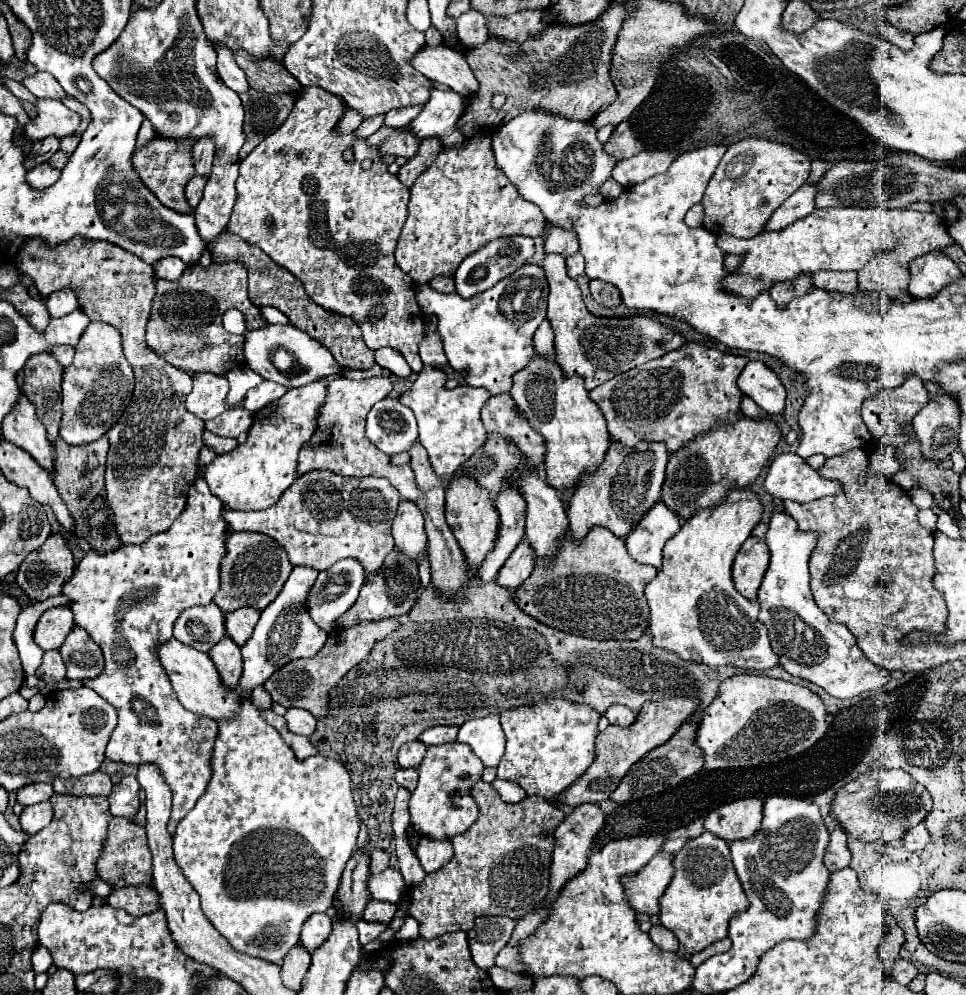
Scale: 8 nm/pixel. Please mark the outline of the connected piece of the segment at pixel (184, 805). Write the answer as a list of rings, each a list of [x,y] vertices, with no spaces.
[[[204,445],[198,455],[198,475],[188,491],[186,509],[180,513],[180,517],[172,523],[168,531],[156,533],[152,539],[148,539],[142,545],[120,545],[118,549],[108,553],[94,549],[88,551],[74,569],[72,579],[68,579],[68,583],[64,585],[64,593],[62,593],[72,601],[68,607],[74,613],[76,625],[88,631],[92,641],[104,653],[104,663],[106,663],[104,671],[94,679],[82,681],[82,685],[94,689],[118,711],[118,725],[108,741],[106,759],[124,761],[132,765],[152,761],[162,769],[174,793],[172,817],[168,823],[170,833],[176,831],[180,819],[184,819],[184,815],[196,805],[196,799],[204,795],[208,787],[208,779],[212,779],[212,767],[210,767],[212,743],[216,739],[216,727],[218,727],[214,719],[196,717],[188,709],[180,707],[180,701],[172,691],[172,683],[158,659],[158,649],[172,637],[172,625],[178,619],[178,615],[186,607],[204,605],[212,601],[212,597],[220,587],[220,559],[224,557],[224,535],[228,533],[228,525],[220,519],[224,505],[220,503],[218,497],[210,493],[204,479],[204,471],[212,463],[212,459],[216,459],[216,451]]]

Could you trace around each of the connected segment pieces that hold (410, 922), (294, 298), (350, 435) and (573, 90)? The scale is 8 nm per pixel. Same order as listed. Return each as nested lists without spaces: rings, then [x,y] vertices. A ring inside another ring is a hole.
[[[406,917],[404,919],[404,939],[406,941],[418,939],[418,923],[416,923],[414,917]]]
[[[222,231],[216,239],[212,239],[208,249],[210,249],[214,261],[232,261],[232,259],[242,261],[248,267],[248,297],[252,299],[252,303],[258,307],[270,305],[270,307],[280,309],[292,321],[294,327],[306,331],[312,339],[326,345],[342,367],[368,369],[374,365],[374,351],[366,347],[366,343],[360,335],[358,323],[354,319],[336,315],[336,313],[326,311],[324,307],[312,303],[312,299],[304,291],[304,285],[288,269],[282,269],[268,255],[264,255],[264,251],[248,245],[246,241],[242,241],[240,237],[236,237],[230,231]]]
[[[334,377],[328,387],[326,387],[326,401],[324,405],[320,405],[318,409],[318,419],[316,419],[316,431],[312,435],[312,439],[300,449],[300,457],[298,457],[298,473],[306,473],[312,469],[328,469],[332,473],[338,475],[346,475],[346,477],[386,477],[402,495],[402,499],[408,501],[416,501],[420,497],[420,491],[416,487],[414,481],[414,473],[410,469],[410,465],[392,465],[390,457],[376,451],[376,447],[372,447],[372,443],[368,443],[364,431],[366,431],[366,415],[372,409],[372,405],[376,401],[382,401],[384,397],[388,397],[394,389],[394,383],[390,377],[374,377],[374,379],[364,379],[364,381],[350,381],[348,377]],[[320,429],[330,429],[326,431],[330,441],[328,443],[316,443]]]
[[[612,3],[600,19],[586,25],[560,29],[558,25],[548,25],[540,35],[536,35],[536,39],[528,39],[528,43],[516,45],[488,39],[484,45],[466,51],[466,61],[474,71],[480,89],[472,95],[472,101],[466,105],[456,127],[460,129],[466,123],[478,123],[480,129],[494,133],[520,115],[520,111],[536,107],[540,107],[540,111],[552,111],[552,115],[564,115],[566,119],[592,121],[616,99],[616,89],[610,81],[608,69],[626,9],[626,3]],[[518,49],[528,51],[528,55],[522,61],[512,61],[510,51]],[[496,93],[506,95],[506,103],[500,109],[492,109],[492,97]]]

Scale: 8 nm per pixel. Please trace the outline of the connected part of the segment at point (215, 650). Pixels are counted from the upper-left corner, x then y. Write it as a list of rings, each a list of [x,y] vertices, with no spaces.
[[[224,635],[224,639],[220,639],[220,643],[216,643],[208,655],[212,657],[216,669],[220,671],[222,681],[228,687],[238,687],[238,679],[242,675],[240,647],[228,635]]]

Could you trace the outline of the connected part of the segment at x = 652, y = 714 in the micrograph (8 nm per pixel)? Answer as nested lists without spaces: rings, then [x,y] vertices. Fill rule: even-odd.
[[[688,695],[672,697],[672,699],[662,699],[662,701],[648,701],[640,709],[640,713],[636,715],[636,721],[632,725],[628,725],[628,727],[610,725],[596,739],[596,759],[590,765],[590,769],[568,791],[564,791],[558,797],[558,801],[562,805],[568,805],[568,807],[578,807],[582,803],[606,801],[614,793],[618,783],[622,781],[624,773],[628,773],[628,769],[640,757],[644,757],[648,751],[652,751],[654,747],[658,747],[664,741],[668,741],[688,721],[688,717],[696,711],[698,705],[700,705],[700,701],[692,699]]]

